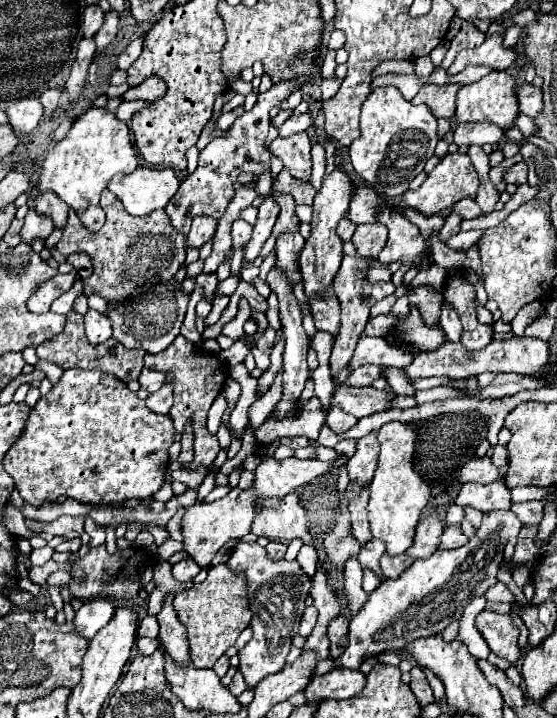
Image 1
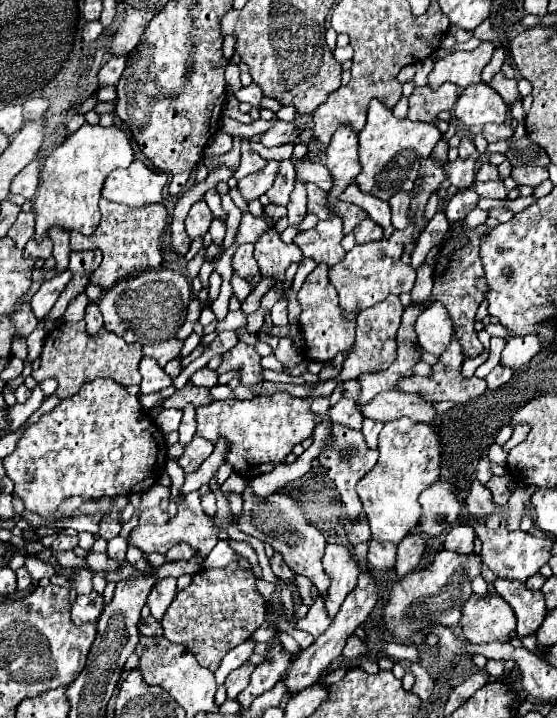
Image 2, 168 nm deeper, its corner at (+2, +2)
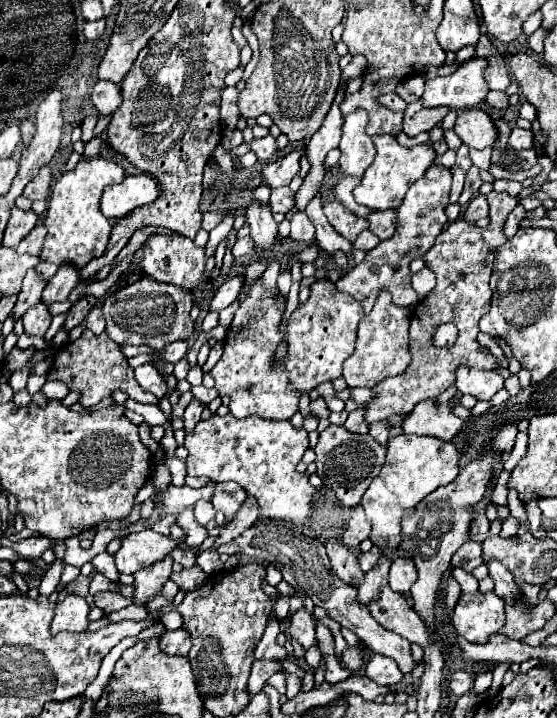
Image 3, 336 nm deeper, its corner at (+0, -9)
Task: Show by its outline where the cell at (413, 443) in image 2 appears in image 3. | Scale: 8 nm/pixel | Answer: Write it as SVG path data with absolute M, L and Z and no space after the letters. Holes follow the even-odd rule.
M401 434L391 438L387 444L387 460L361 500L367 520L371 522L371 542L383 550L397 548L401 542L401 520L405 516L405 510L415 508L427 494L431 494L439 486L453 482L457 474L459 452L451 442L415 434Z

